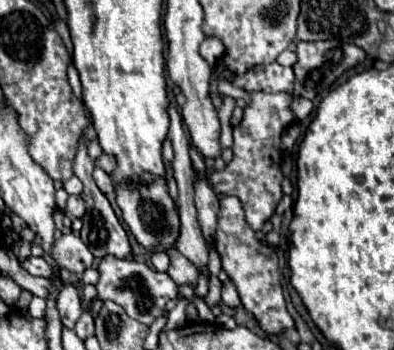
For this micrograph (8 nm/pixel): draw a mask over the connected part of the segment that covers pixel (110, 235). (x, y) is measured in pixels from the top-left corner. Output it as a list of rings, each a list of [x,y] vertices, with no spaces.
[[[81,140],[79,142],[79,150],[77,150],[77,156],[75,156],[75,176],[83,182],[83,196],[85,196],[85,202],[87,202],[87,212],[85,216],[81,218],[83,220],[83,228],[81,228],[81,240],[83,244],[91,250],[91,254],[101,260],[105,258],[105,254],[111,254],[111,256],[117,256],[117,258],[125,258],[131,254],[131,246],[129,246],[129,238],[127,238],[127,232],[123,230],[123,226],[119,224],[109,200],[105,198],[105,194],[97,188],[95,180],[93,180],[93,160],[89,160],[89,154],[87,154],[87,146],[85,142]]]

